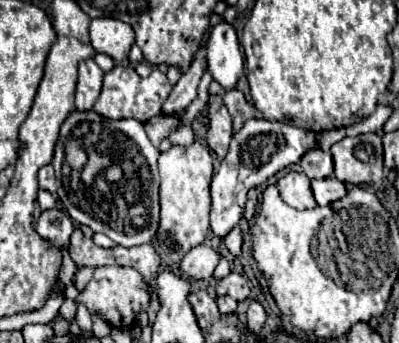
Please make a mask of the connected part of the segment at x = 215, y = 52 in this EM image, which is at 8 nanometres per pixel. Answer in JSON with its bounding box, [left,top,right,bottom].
[208,22,244,90]

